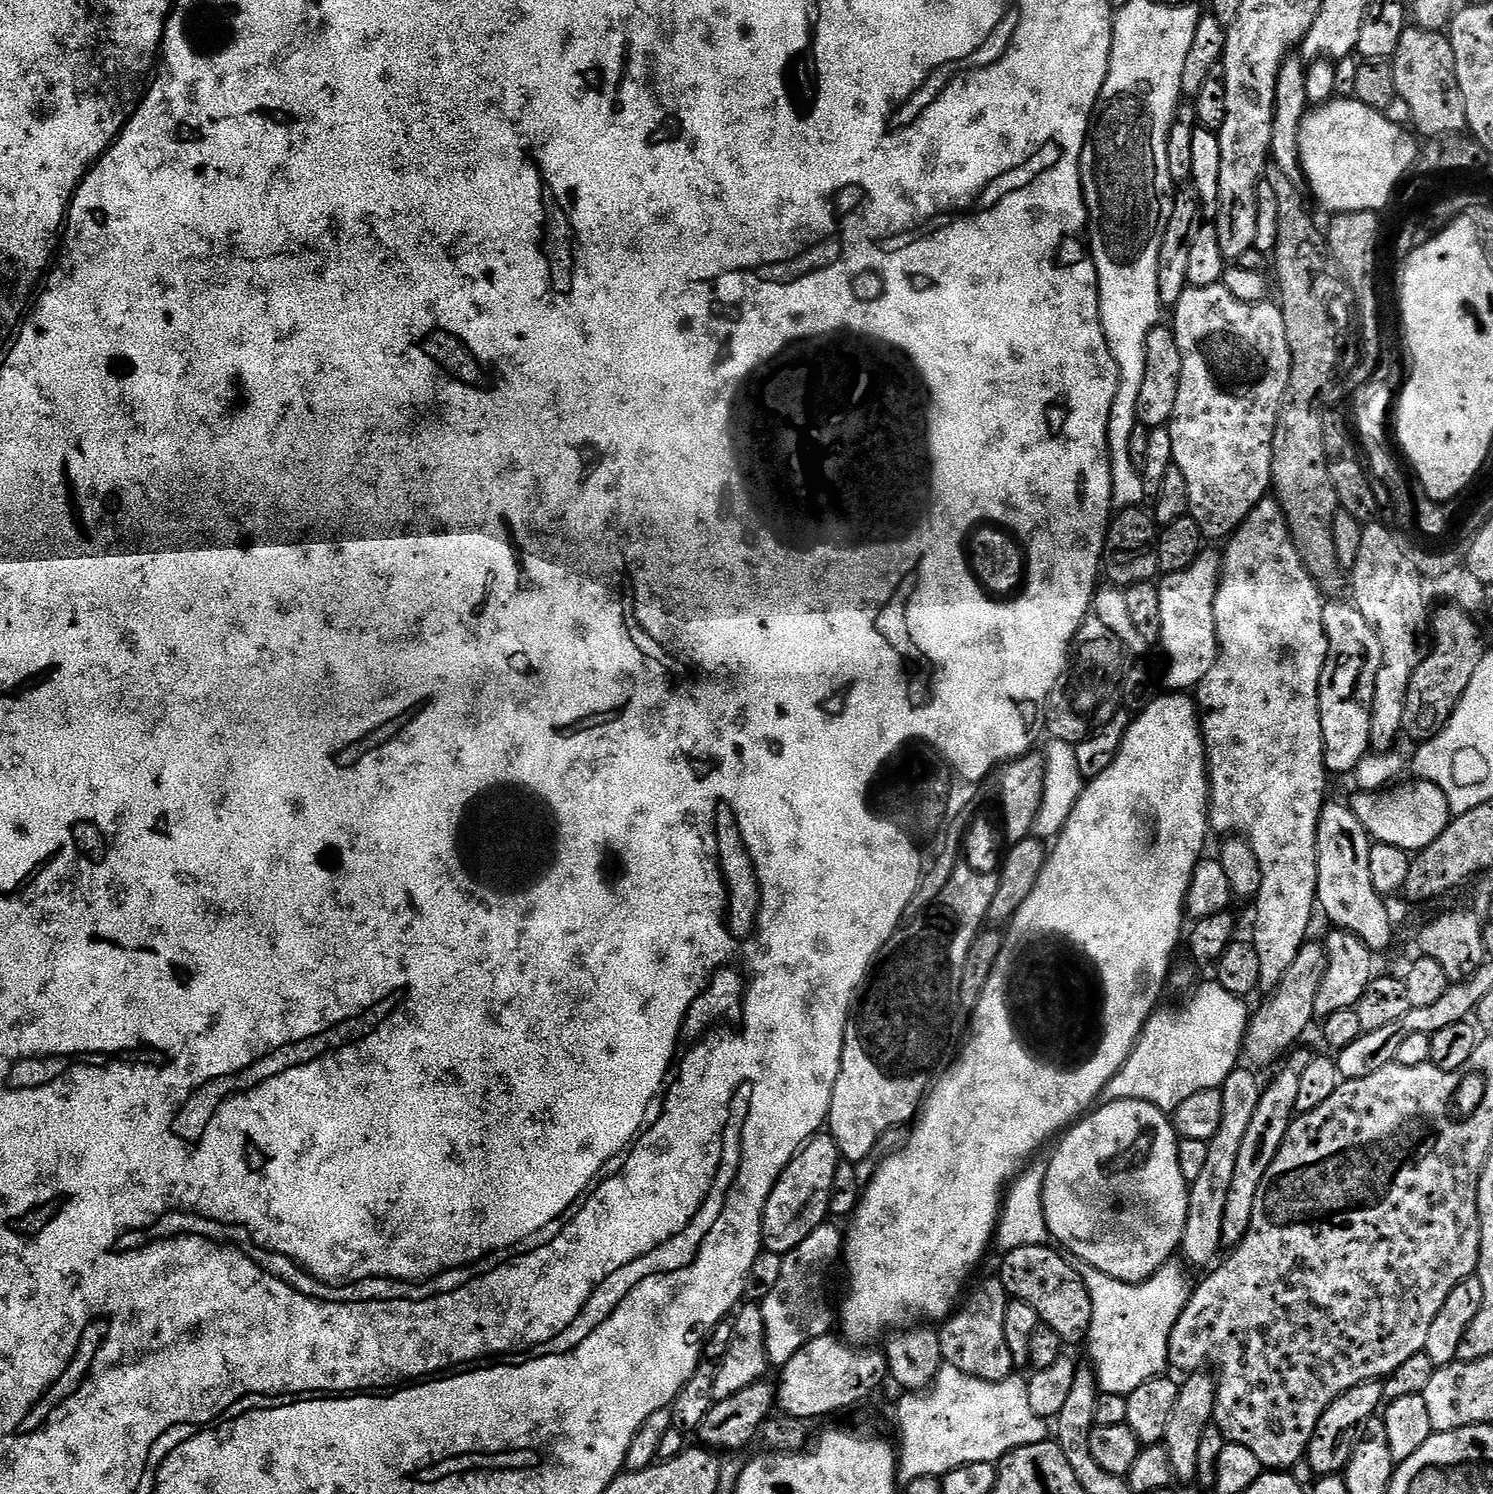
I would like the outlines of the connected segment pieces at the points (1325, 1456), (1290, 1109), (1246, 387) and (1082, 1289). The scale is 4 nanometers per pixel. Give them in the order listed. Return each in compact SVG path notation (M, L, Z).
M1380 1382L1356 1385L1346 1390L1322 1414L1312 1440L1308 1443L1306 1464L1316 1471L1317 1477L1334 1476L1343 1473L1344 1467L1350 1462L1352 1451L1358 1443L1356 1431L1363 1429L1368 1421L1381 1411L1384 1399L1384 1385Z
M1311 1051L1295 1052L1283 1061L1284 1069L1269 1084L1267 1081L1266 1087L1260 1093L1258 1110L1254 1110L1254 1118L1250 1118L1246 1138L1242 1138L1242 1150L1238 1150L1238 1163L1234 1165L1234 1182L1230 1182L1226 1214L1222 1218L1220 1243L1225 1249L1231 1250L1242 1242L1254 1214L1254 1198L1258 1198L1258 1186L1262 1186L1262 1178L1266 1170L1270 1170L1270 1162L1274 1162L1278 1150L1284 1144L1288 1128L1292 1125L1300 1075L1302 1070L1306 1070L1306 1066L1310 1066L1313 1057Z
M1223 283L1201 288L1187 287L1174 306L1176 317L1170 321L1170 327L1176 333L1178 354L1182 354L1182 374L1178 386L1178 402L1174 402L1174 414L1166 427L1170 434L1172 447L1172 463L1182 470L1182 478L1186 478L1186 494L1188 495L1187 515L1199 526L1201 533L1208 536L1231 537L1232 533L1243 524L1245 518L1258 506L1258 502L1269 495L1272 486L1272 443L1276 433L1276 423L1280 413L1280 403L1286 394L1286 386L1290 382L1292 369L1292 351L1290 342L1286 342L1286 318L1280 313L1279 307L1272 302L1247 304L1234 294Z
M1029 1242L1005 1251L998 1279L1004 1283L1004 1289L1012 1300L1021 1300L1032 1307L1037 1312L1039 1323L1054 1330L1054 1334L1058 1334L1065 1345L1076 1344L1079 1340L1081 1343L1087 1337L1092 1317L1090 1294L1086 1290L1086 1282L1082 1282L1074 1270L1072 1260L1055 1247L1052 1248Z

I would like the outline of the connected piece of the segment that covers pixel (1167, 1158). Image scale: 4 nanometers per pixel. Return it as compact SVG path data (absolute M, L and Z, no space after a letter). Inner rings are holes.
M1110 1100L1071 1125L1056 1146L1052 1161L1046 1164L1042 1213L1055 1243L1123 1284L1149 1280L1175 1252L1177 1255L1188 1217L1190 1183L1179 1165L1180 1140L1169 1113L1141 1100Z

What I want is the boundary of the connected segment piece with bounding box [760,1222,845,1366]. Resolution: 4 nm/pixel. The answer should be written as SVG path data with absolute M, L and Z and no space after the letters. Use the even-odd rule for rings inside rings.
M825 1222L806 1238L806 1242L783 1253L780 1277L760 1304L766 1326L768 1358L773 1365L783 1366L790 1362L796 1351L806 1346L806 1342L833 1331L834 1304L832 1308L832 1300L828 1297L828 1275L835 1264L841 1263L844 1237L841 1229L839 1232L832 1222Z

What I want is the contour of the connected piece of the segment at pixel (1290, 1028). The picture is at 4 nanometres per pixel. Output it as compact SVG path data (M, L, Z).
M1305 942L1300 947L1298 958L1294 958L1290 970L1286 970L1280 985L1271 992L1267 997L1268 1001L1257 1012L1255 1009L1251 1013L1242 1049L1243 1059L1249 1065L1272 1064L1276 1059L1279 1061L1293 1047L1291 1044L1314 1023L1314 998L1322 980L1326 961L1323 943L1312 943Z

